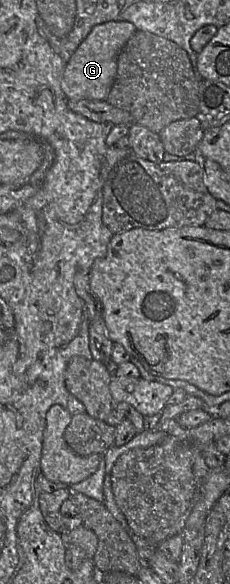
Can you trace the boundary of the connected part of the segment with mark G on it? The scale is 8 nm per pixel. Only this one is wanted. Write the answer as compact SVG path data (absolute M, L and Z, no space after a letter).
M108 21L91 29L63 71L61 88L68 100L106 101L116 76L118 54L135 31L135 26L128 21Z

